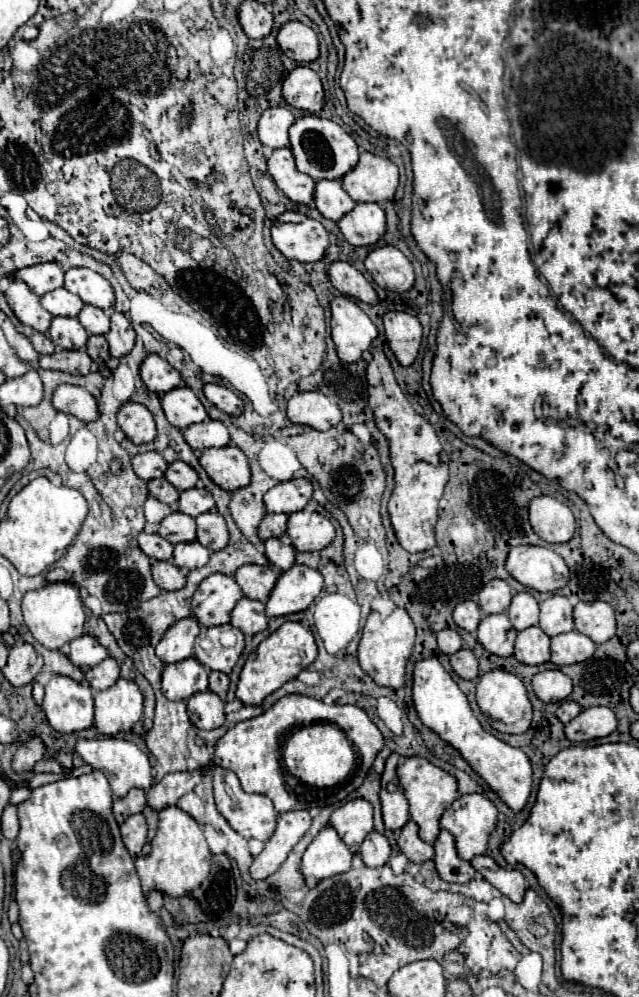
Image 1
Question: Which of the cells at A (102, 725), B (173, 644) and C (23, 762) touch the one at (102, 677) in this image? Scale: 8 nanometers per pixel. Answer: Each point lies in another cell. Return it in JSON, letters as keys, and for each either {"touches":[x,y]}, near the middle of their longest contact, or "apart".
{"A":{"touches":[107,687]},"B":"apart","C":"apart"}

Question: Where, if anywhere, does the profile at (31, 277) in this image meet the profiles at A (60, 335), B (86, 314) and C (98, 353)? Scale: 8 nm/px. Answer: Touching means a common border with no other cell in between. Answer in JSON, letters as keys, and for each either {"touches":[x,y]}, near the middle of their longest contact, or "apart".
{"A":"apart","B":"apart","C":"apart"}

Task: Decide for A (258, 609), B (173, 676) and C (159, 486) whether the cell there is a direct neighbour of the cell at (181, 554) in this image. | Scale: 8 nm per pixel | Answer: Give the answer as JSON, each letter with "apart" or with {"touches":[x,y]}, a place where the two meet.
{"A":"apart","B":"apart","C":"apart"}

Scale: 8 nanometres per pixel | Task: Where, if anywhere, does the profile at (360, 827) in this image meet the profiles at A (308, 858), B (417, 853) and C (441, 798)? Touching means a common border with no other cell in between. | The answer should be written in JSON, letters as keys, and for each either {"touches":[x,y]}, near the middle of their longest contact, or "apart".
{"A":{"touches":[340,837]},"B":"apart","C":"apart"}

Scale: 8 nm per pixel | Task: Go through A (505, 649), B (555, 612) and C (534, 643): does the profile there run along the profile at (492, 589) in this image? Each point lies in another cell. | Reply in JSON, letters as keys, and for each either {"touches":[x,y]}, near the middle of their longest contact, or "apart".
{"A":{"touches":[495,613]},"B":"apart","C":"apart"}

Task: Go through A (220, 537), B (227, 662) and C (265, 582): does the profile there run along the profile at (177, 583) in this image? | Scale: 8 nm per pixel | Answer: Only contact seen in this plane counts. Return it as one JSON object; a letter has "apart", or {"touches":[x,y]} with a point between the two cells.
{"A":"apart","B":"apart","C":"apart"}

